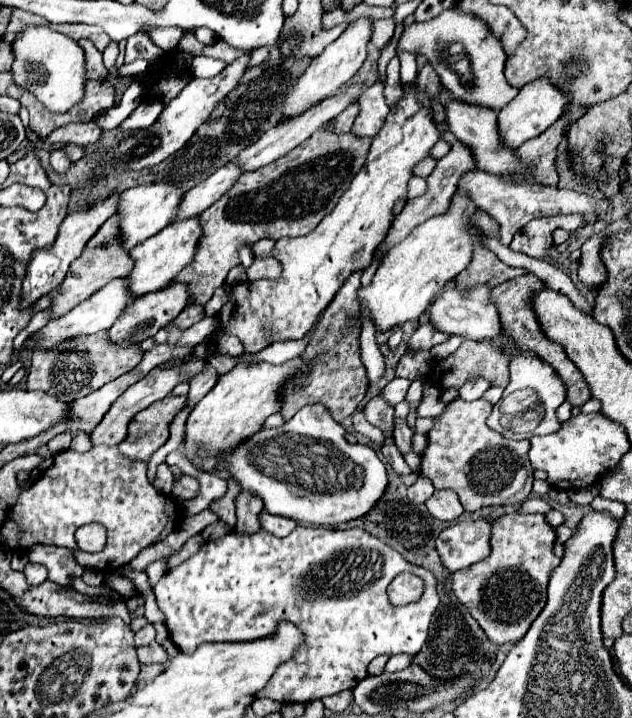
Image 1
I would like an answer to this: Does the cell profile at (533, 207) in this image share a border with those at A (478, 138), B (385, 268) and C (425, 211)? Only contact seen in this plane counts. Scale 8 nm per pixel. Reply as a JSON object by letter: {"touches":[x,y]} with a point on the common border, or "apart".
{"A":{"touches":[492,172]},"B":{"touches":[468,199]},"C":{"touches":[461,176]}}

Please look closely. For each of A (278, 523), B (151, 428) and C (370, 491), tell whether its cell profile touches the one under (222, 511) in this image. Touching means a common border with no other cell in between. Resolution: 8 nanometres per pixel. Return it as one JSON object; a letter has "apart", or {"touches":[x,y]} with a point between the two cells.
{"A":"apart","B":"apart","C":{"touches":[236,480]}}

